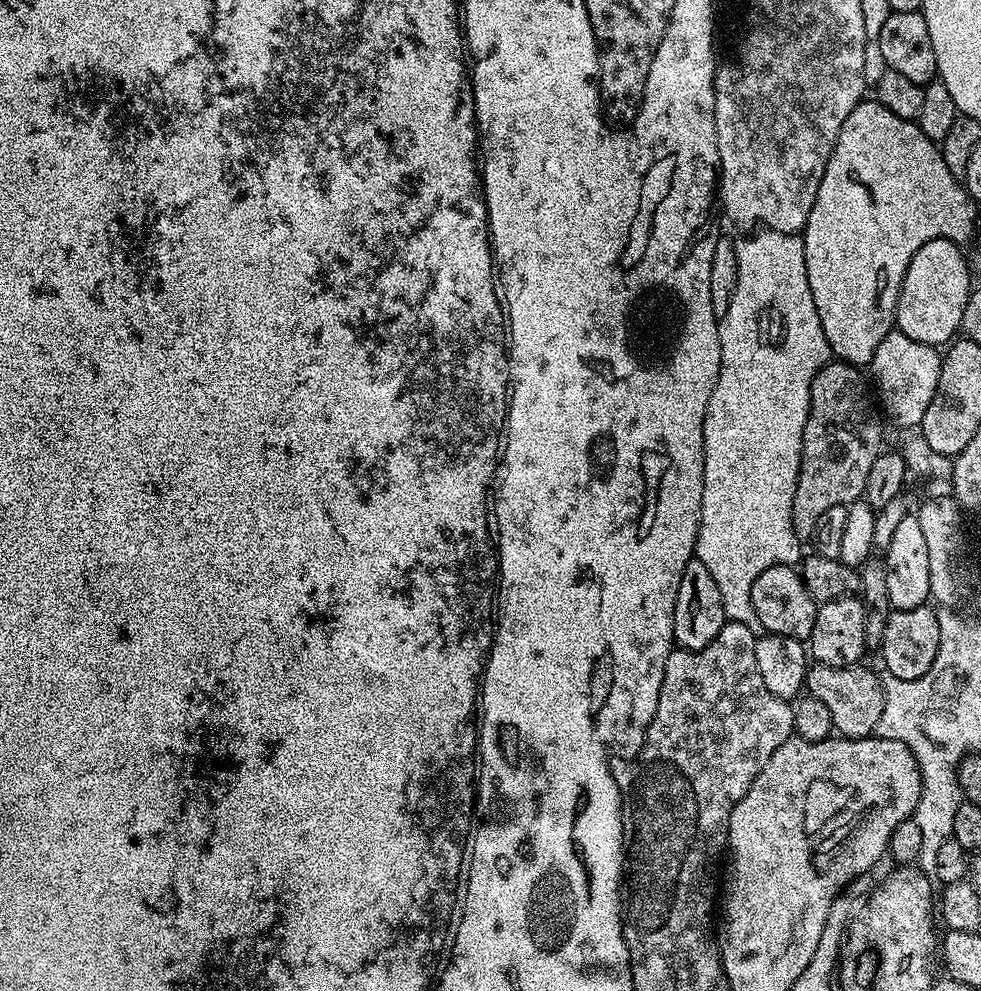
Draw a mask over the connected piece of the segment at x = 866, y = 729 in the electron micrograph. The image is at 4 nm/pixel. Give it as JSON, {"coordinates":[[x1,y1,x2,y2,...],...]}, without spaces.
{"coordinates":[[813,663,808,669,807,695,818,698,830,710,833,729,850,740,863,740,875,733,884,705,883,679,864,667,863,663,852,664,848,668]]}

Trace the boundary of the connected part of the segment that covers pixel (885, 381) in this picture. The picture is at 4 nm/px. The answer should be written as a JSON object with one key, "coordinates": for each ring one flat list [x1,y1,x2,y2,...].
{"coordinates":[[898,330,888,332,886,338,878,342,870,371,879,407,887,419,889,416,900,428,915,429,920,425,926,414,926,406,930,406,938,386,941,359,941,353,933,345,914,342,914,338,906,338,906,334]]}

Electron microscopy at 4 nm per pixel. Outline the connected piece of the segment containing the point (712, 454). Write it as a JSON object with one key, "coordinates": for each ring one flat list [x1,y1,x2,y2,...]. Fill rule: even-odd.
{"coordinates":[[756,230,745,240,737,239,736,257,738,258,738,282,734,286,734,294,730,298,730,306,726,314,719,317,720,325,720,373,718,382,710,394,710,402,706,406,704,419,704,489,702,490,702,506,700,507,700,525,696,535,695,559,710,570,714,582,718,582,718,594,723,595,725,617,731,623,746,626,757,638,765,635,762,622,758,622,758,614,754,614,754,602,750,598,750,590,754,582,758,582,758,574,766,574,779,564,799,565,802,560,802,542,794,534,792,525,792,503,794,490,800,473,800,451,802,450,802,434,806,430,806,418,810,410,810,390,818,370,829,363,830,349,826,342,826,334,822,330,822,322,818,318,818,310,814,306,814,298,810,290,810,282,806,274,806,258,804,257,804,241,799,235,790,232,773,232]]}

